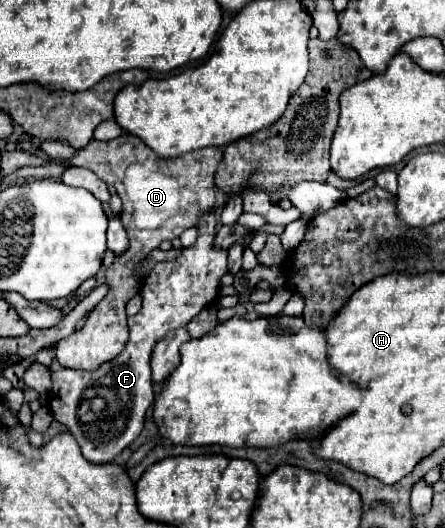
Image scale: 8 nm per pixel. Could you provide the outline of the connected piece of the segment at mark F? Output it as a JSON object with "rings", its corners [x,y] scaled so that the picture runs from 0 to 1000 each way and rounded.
{"rings":[[[479,402],[463,405],[443,424],[447,451],[434,466],[416,470],[389,496],[353,496],[317,545],[317,564],[321,564],[321,583],[312,595],[290,602],[290,644],[285,655],[267,674],[258,674],[249,686],[236,686],[218,701],[160,701],[160,697],[137,697],[115,708],[119,735],[110,742],[110,773],[119,788],[151,807],[151,814],[169,826],[187,864],[200,875],[231,879],[249,875],[276,848],[285,848],[321,814],[321,795],[326,780],[339,769],[348,754],[348,731],[339,716],[339,670],[344,659],[366,636],[402,617],[416,617],[429,602],[438,602],[456,583],[474,580],[492,564],[492,545],[497,545],[497,527],[515,515],[510,508],[510,473],[479,473],[479,455],[485,443],[485,411]]]}

